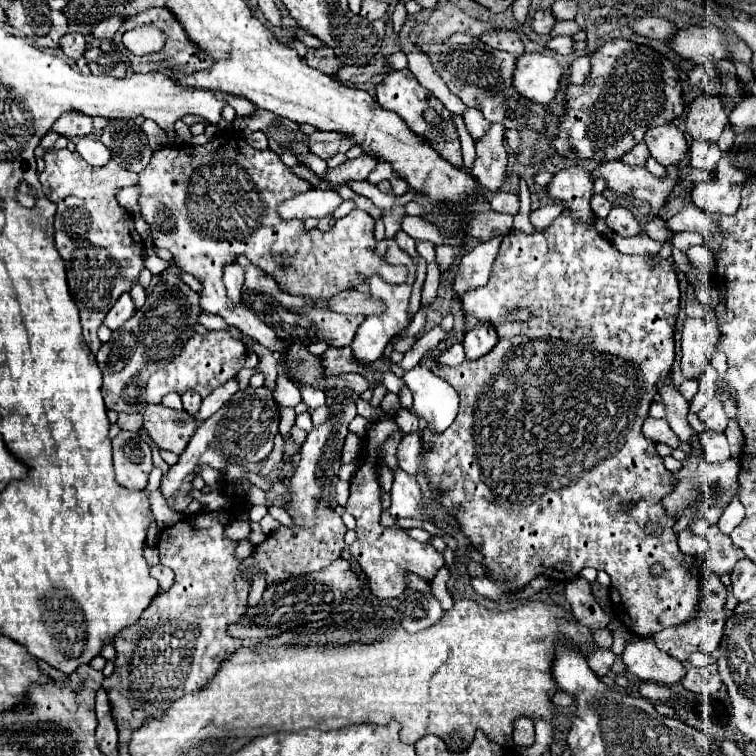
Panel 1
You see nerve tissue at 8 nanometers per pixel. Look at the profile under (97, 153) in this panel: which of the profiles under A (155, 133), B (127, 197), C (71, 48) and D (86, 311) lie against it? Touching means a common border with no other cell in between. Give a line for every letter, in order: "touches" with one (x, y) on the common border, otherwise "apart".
A: apart
B: apart
C: apart
D: touches (89, 162)

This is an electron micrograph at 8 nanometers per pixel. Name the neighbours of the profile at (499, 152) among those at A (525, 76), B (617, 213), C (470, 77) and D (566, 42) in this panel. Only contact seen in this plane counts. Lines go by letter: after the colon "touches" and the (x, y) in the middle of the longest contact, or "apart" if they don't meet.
A: apart
B: apart
C: touches (499, 123)
D: apart

